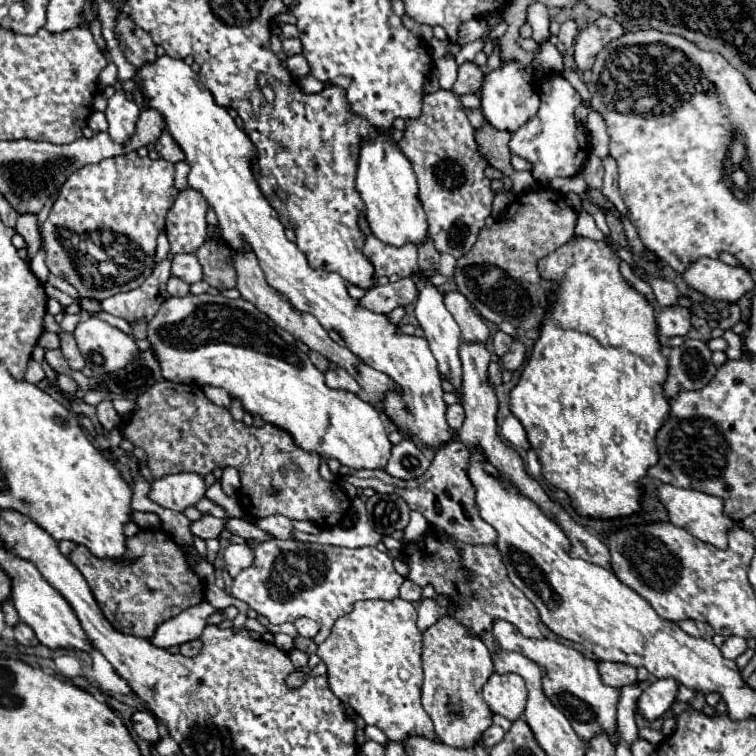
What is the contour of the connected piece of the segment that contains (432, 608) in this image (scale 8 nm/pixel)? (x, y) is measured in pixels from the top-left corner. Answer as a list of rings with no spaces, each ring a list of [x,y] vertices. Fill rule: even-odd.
[[[421,599],[419,603],[419,619],[417,619],[417,627],[421,631],[429,629],[437,619],[441,617],[441,609],[437,607],[437,603],[433,599]]]

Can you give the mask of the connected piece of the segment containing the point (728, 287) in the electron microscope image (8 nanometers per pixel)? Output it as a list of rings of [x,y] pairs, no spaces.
[[[707,257],[695,261],[683,273],[683,279],[689,287],[713,301],[739,301],[739,297],[755,285],[747,269],[731,267],[719,259]]]

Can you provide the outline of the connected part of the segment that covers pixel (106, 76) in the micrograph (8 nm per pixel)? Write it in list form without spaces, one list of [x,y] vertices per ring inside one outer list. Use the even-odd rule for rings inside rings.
[[[109,62],[98,76],[98,87],[104,89],[117,81],[118,70],[114,63]]]

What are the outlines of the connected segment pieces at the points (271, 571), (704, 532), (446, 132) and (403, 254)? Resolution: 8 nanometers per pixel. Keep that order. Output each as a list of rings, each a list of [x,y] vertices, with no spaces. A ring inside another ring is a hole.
[[[269,539],[255,547],[255,561],[243,569],[231,587],[231,595],[245,601],[273,625],[295,621],[299,617],[315,619],[323,635],[333,623],[353,611],[353,603],[363,599],[391,601],[399,595],[405,579],[393,569],[393,559],[377,547],[335,547],[303,541]]]
[[[661,483],[657,487],[657,495],[661,497],[661,503],[667,509],[667,517],[673,525],[683,527],[693,537],[697,537],[705,543],[711,543],[719,549],[727,547],[727,531],[735,525],[735,521],[731,521],[723,513],[723,499],[695,491],[695,489],[683,489],[683,487],[673,487],[673,485],[665,485],[665,483]]]
[[[435,91],[423,97],[419,119],[405,123],[403,139],[397,143],[409,157],[419,183],[419,201],[429,221],[429,235],[439,253],[449,253],[455,259],[463,257],[477,241],[479,231],[491,215],[493,189],[485,177],[487,159],[481,155],[475,141],[475,129],[469,123],[459,97],[453,91]]]
[[[367,235],[367,241],[365,241],[365,255],[371,259],[373,267],[375,267],[375,277],[381,277],[381,275],[399,275],[399,277],[409,277],[413,273],[419,271],[419,265],[417,265],[417,247],[407,243],[403,247],[391,247],[391,245],[385,245],[381,243],[375,235]]]

